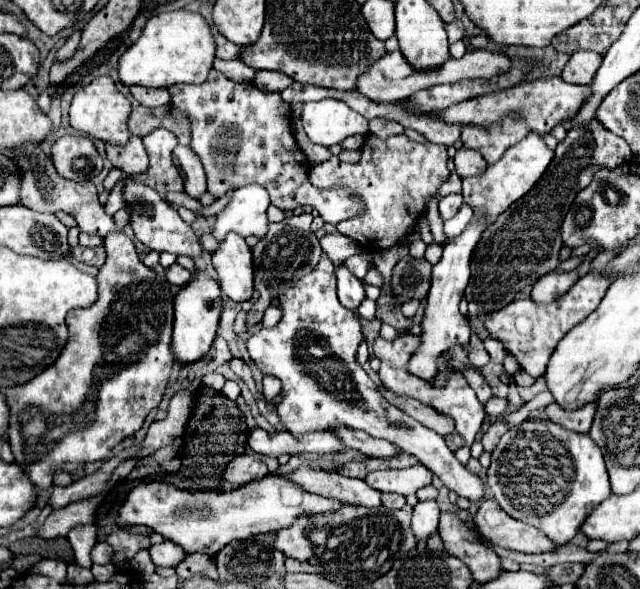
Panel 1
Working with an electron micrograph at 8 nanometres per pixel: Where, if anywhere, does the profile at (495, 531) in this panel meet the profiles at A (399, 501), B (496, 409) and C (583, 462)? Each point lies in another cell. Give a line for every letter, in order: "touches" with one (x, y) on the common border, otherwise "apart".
A: apart
B: apart
C: touches (525, 522)

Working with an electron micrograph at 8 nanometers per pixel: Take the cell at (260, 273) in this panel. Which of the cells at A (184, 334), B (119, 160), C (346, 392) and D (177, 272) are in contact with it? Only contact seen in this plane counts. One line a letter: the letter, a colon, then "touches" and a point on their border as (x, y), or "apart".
A: apart
B: apart
C: touches (297, 281)
D: apart

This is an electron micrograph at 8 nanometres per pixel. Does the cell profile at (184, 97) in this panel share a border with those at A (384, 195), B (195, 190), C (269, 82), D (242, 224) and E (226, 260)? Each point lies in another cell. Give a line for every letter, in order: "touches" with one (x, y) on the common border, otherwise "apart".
A: touches (320, 187)
B: touches (201, 164)
C: touches (264, 90)
D: touches (257, 184)
E: apart

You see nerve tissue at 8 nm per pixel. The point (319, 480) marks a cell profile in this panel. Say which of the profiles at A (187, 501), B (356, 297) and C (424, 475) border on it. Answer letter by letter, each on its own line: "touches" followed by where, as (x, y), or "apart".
A: touches (312, 492)
B: apart
C: touches (372, 486)

